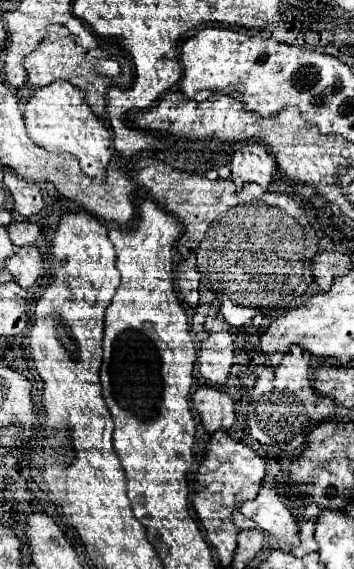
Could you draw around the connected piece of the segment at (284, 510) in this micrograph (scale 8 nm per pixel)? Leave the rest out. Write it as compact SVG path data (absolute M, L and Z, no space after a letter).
M262 486L258 496L254 500L244 502L240 510L246 518L252 518L258 524L258 528L266 534L298 542L296 518L274 488Z

